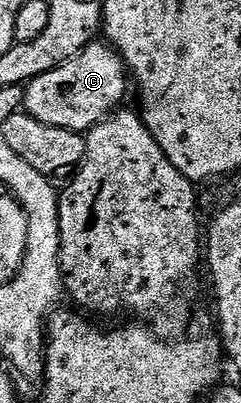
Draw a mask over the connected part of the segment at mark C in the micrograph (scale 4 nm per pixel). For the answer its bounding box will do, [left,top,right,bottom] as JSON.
[24,43,128,134]

